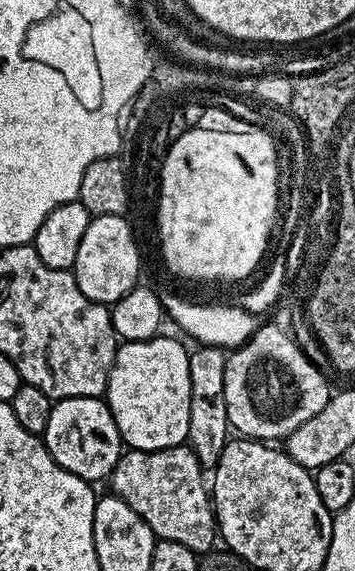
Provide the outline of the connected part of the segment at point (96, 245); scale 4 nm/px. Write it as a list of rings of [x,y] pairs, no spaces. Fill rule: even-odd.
[[[126,216],[93,217],[84,234],[84,242],[80,242],[80,254],[76,254],[72,271],[80,290],[97,304],[112,306],[139,283],[142,256],[128,221]]]

